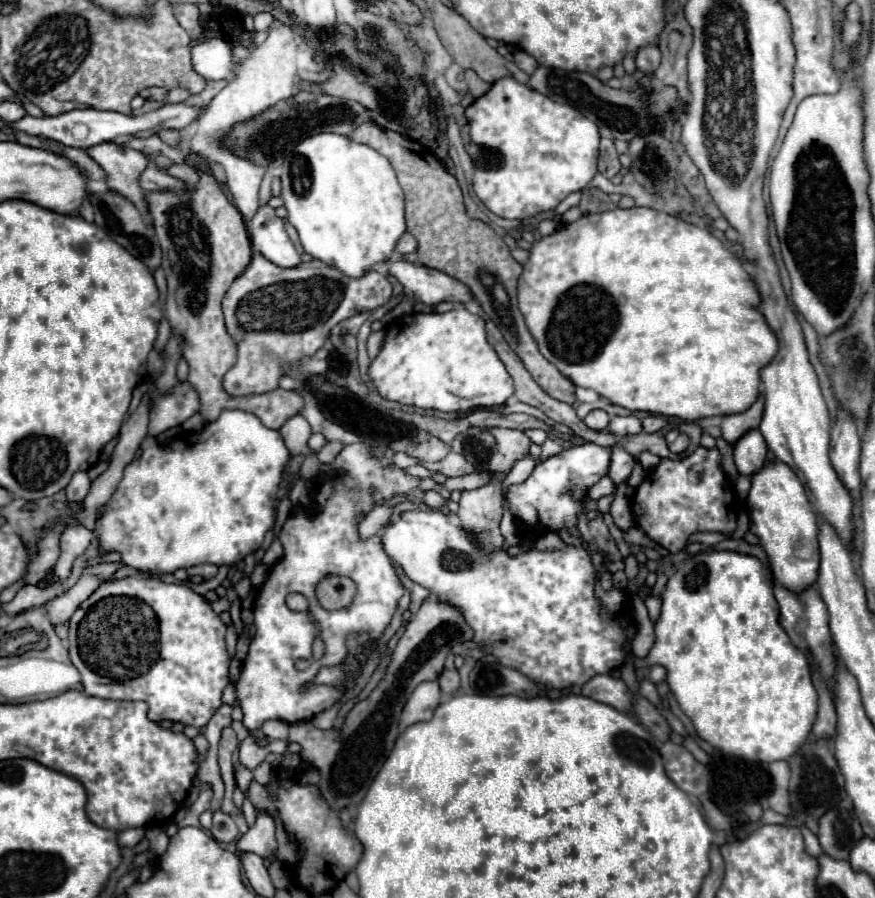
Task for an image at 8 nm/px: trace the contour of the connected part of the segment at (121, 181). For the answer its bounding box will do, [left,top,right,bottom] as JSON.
[87,142,149,214]

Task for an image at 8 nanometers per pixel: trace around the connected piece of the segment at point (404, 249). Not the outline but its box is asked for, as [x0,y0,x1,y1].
[397,232,417,254]

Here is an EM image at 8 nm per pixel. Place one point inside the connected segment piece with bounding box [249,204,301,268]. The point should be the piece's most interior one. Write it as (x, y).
(268, 236)

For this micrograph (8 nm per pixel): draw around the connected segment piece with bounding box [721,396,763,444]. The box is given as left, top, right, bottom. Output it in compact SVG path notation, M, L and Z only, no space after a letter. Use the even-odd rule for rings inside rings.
M763 396L757 398L757 402L753 402L745 412L739 414L729 414L723 418L721 422L721 432L723 438L733 444L737 438L741 438L741 434L745 434L745 430L757 428L763 416Z

